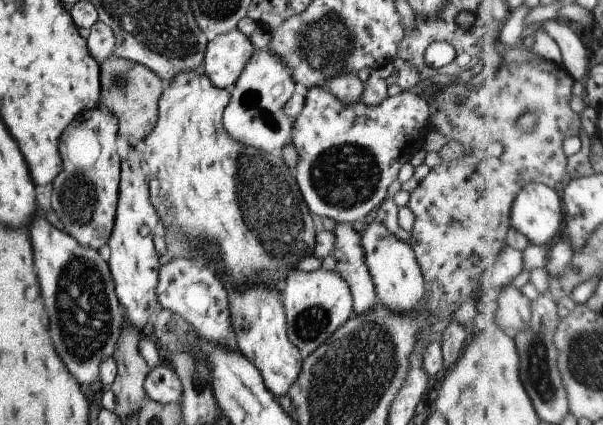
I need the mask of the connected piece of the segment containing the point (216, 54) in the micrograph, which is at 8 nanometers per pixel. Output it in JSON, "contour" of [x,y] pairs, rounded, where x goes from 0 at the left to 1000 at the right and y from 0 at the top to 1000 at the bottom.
{"contour":[[[383,68],[345,96],[337,167],[357,205],[383,209],[425,118],[415,87]]]}

